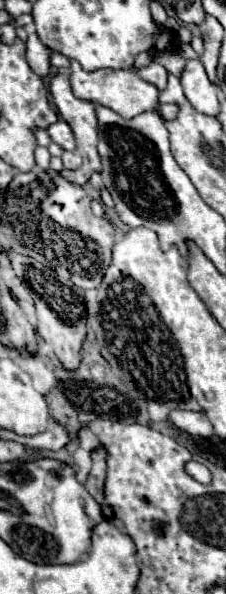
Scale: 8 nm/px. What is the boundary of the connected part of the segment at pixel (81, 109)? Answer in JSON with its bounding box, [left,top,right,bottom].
[51,73,101,185]

